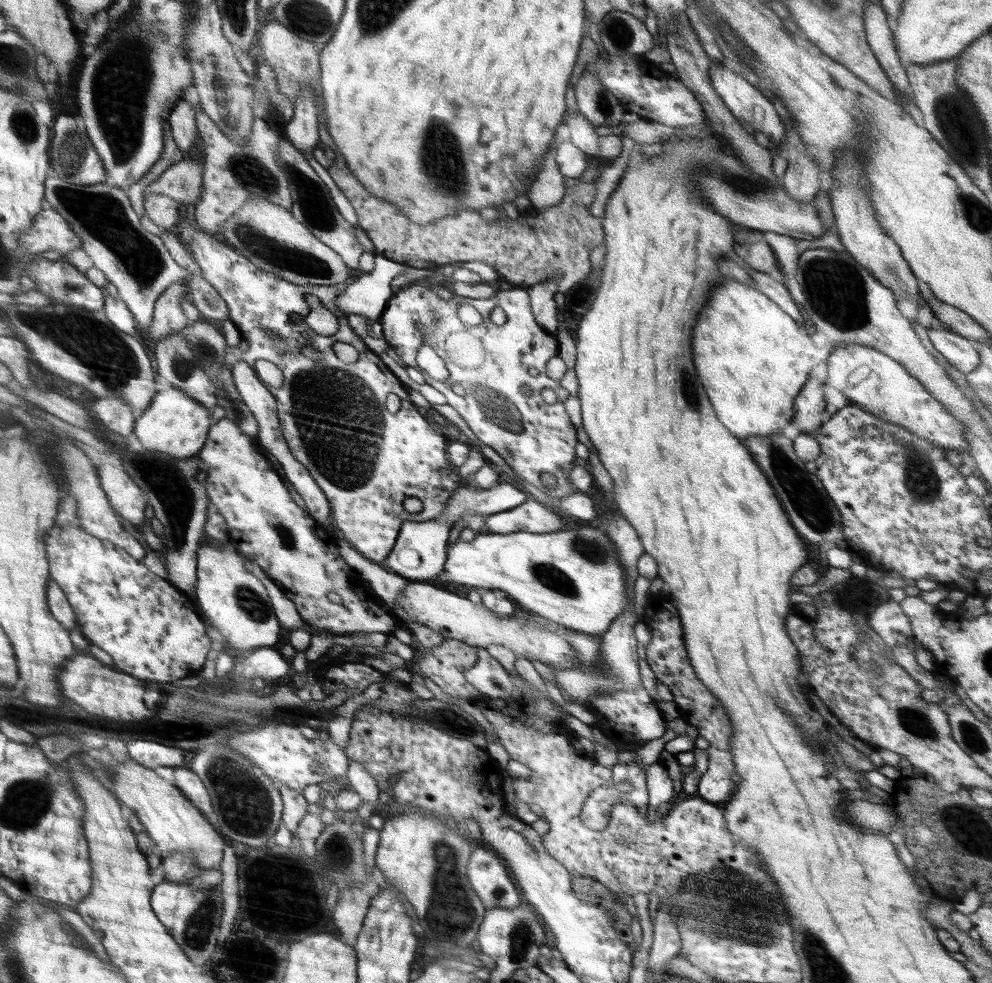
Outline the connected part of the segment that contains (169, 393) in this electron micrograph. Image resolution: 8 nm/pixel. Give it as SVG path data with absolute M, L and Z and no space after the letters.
M164 384L159 394L152 399L152 404L146 409L144 416L135 420L133 431L146 450L157 450L180 458L192 457L200 452L212 425L212 410L200 405L189 394Z

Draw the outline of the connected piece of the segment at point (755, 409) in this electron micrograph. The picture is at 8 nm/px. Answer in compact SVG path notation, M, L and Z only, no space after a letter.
M734 280L716 284L701 310L692 334L692 352L698 378L716 410L716 416L742 441L752 435L768 436L782 432L794 416L794 398L809 380L812 368L827 363L830 350L834 351L838 344L818 348L806 329L762 291Z

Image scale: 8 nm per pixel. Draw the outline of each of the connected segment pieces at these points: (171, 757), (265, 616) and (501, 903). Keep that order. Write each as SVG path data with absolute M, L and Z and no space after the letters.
M131 740L127 742L128 756L146 768L158 766L183 766L190 752L178 747L170 747L152 740Z
M203 543L197 550L197 583L195 596L211 625L228 640L230 648L250 650L264 646L278 646L283 640L280 636L278 618L266 592L265 586L245 567L247 560L231 544L213 546Z
M484 844L480 846L482 848L472 852L472 856L470 856L467 864L466 874L468 874L468 881L472 891L482 901L485 910L490 910L491 908L516 908L520 906L522 894L517 886L514 886L514 880L510 878L511 871L506 868L505 862L500 858L500 855L496 855L492 849Z

